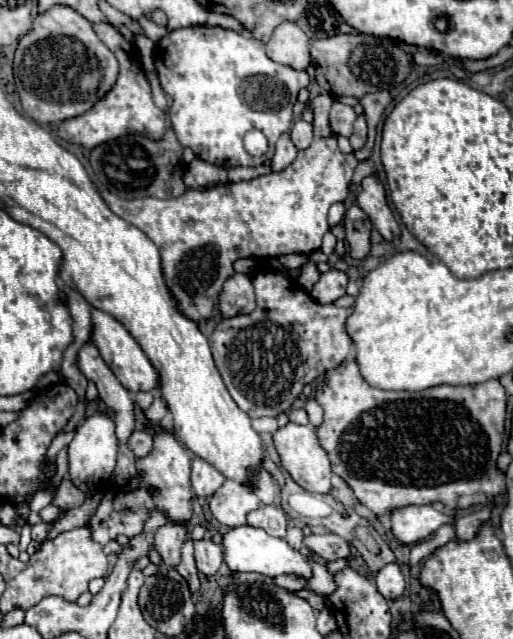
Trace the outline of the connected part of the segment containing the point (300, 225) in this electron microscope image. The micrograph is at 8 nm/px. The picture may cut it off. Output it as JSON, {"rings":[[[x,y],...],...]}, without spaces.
{"rings":[[[319,95],[313,99],[311,109],[315,115],[315,121],[313,121],[315,139],[307,149],[297,153],[297,159],[287,169],[279,173],[273,171],[269,175],[261,175],[251,181],[223,183],[205,191],[187,189],[181,197],[175,197],[175,199],[145,197],[145,199],[125,201],[117,195],[111,195],[109,191],[101,193],[105,203],[115,215],[129,221],[137,229],[141,229],[159,247],[167,287],[177,299],[179,309],[189,319],[203,323],[213,315],[213,311],[217,309],[217,293],[221,291],[225,279],[233,275],[235,259],[245,259],[249,255],[277,257],[277,255],[289,255],[289,253],[311,253],[321,247],[321,239],[329,231],[327,211],[333,203],[347,199],[351,177],[359,163],[355,153],[341,153],[337,147],[335,135],[331,135],[331,127],[329,127],[331,101],[333,99],[329,95]]]}

